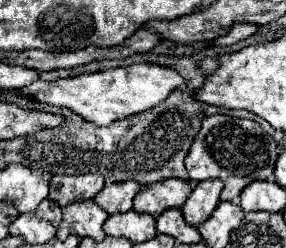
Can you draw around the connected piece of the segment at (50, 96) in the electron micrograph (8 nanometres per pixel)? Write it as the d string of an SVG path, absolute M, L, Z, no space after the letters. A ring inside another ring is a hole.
M132 64L132 66L110 68L94 74L82 74L76 78L50 82L48 92L36 92L32 94L32 98L60 108L70 108L72 112L80 114L84 120L90 120L98 126L108 126L114 120L122 120L162 104L170 92L186 84L188 82L172 68L158 66L158 64Z

